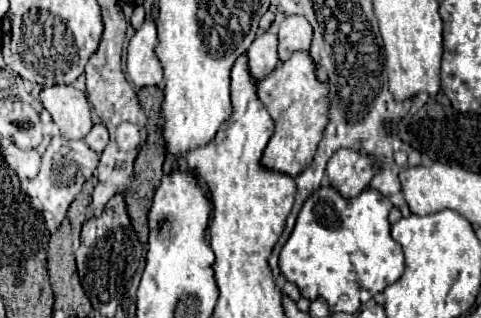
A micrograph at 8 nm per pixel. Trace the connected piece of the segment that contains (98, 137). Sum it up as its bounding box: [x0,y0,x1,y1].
[84,122,108,154]

